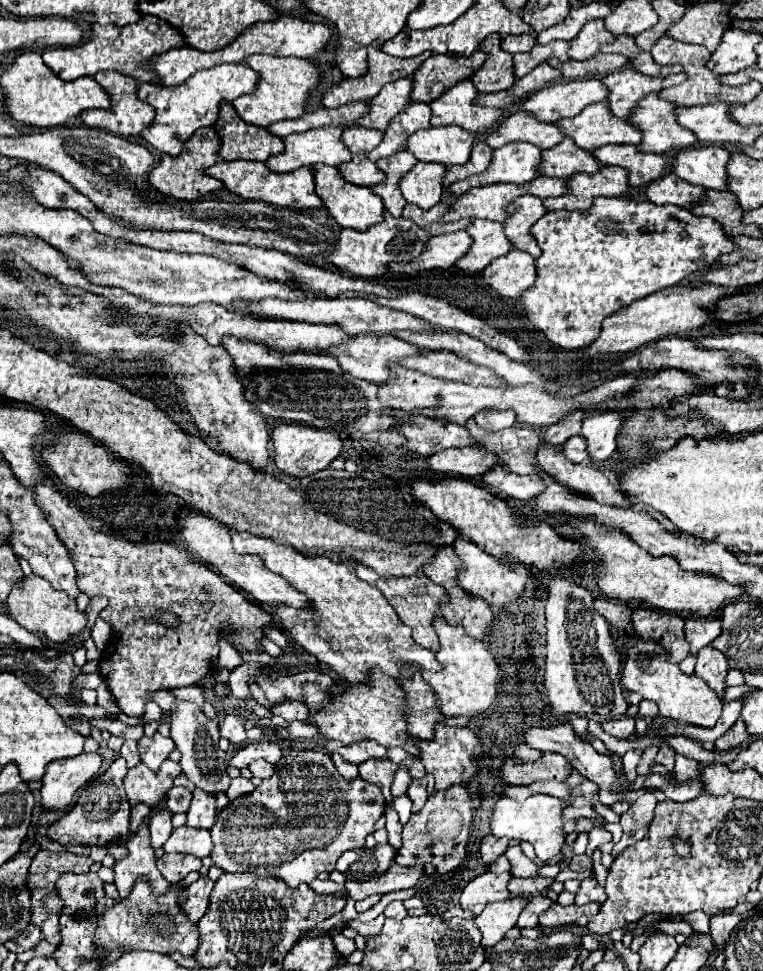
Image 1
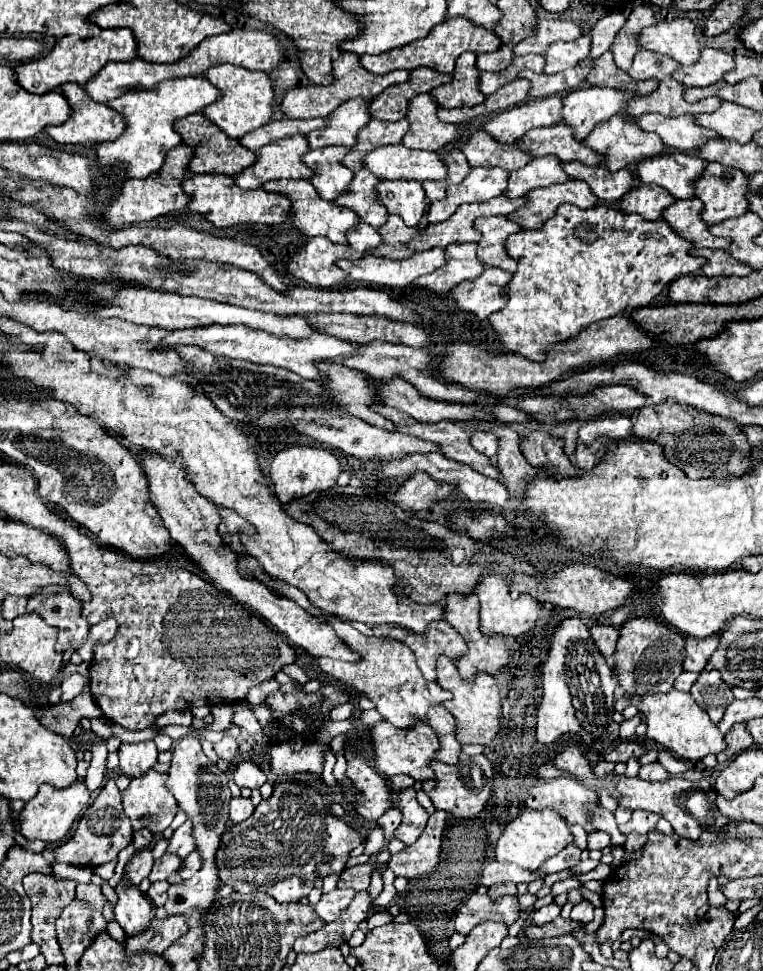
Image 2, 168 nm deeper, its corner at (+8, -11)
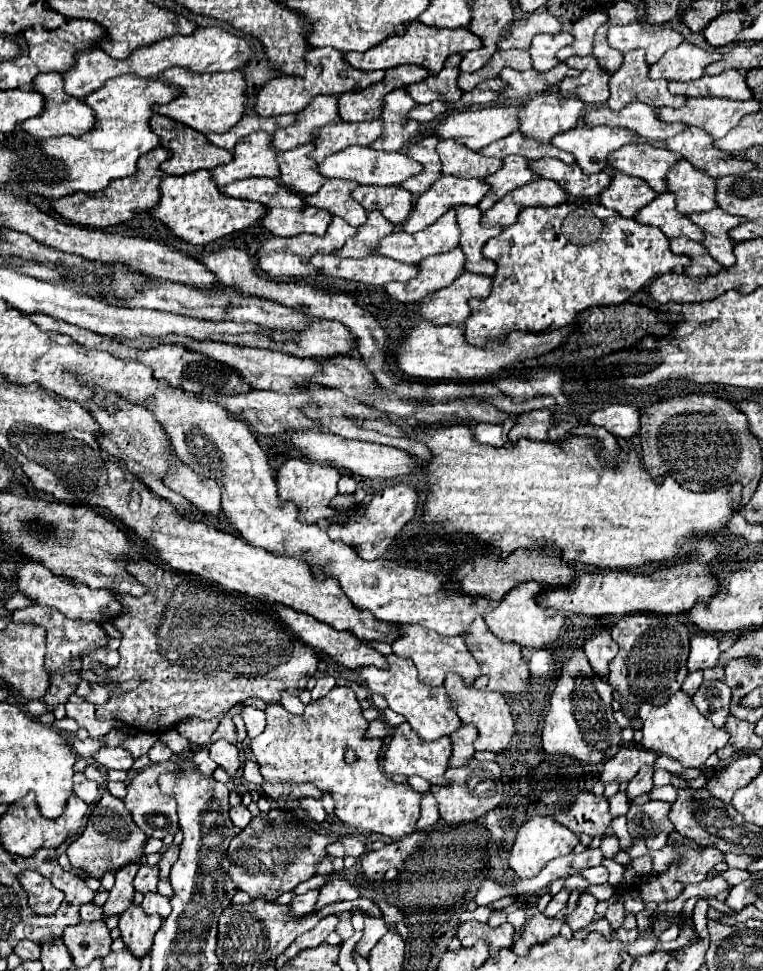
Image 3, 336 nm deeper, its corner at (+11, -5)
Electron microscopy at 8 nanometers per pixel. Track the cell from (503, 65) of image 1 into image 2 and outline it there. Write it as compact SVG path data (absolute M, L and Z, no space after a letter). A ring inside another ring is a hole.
M472 51L462 53L462 57L456 61L456 71L452 75L452 81L432 91L440 107L472 107L480 105L486 99L478 89L482 71L476 69L474 63L476 63L476 53Z

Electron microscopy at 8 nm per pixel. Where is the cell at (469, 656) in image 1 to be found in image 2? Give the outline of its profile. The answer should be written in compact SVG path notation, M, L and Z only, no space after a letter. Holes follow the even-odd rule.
M440 657L436 665L436 681L452 691L452 699L444 701L444 707L452 713L456 719L456 739L460 743L478 743L478 745L490 745L494 735L500 729L500 693L496 687L496 679L488 673L478 673L474 679L460 677L454 661L450 657Z

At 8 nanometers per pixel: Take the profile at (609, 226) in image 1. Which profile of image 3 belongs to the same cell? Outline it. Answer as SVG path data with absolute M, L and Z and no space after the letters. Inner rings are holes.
M563 203L555 207L527 207L521 209L517 223L505 227L495 239L489 239L483 247L485 259L497 263L493 275L493 289L487 299L471 299L471 315L465 321L465 341L483 347L487 341L503 339L509 331L555 331L575 323L575 317L589 307L607 307L627 301L655 275L683 269L689 265L685 255L673 255L669 251L669 239L661 229L641 225L635 219L625 219L613 209L605 209L599 203L577 205Z

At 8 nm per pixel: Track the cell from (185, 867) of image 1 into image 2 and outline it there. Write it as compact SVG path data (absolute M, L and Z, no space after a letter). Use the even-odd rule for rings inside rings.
M156 881L156 883L152 883L152 885L150 885L150 889L148 889L148 895L150 895L150 899L152 899L154 907L160 907L160 905L164 905L168 887L170 887L170 883L168 883L168 881Z

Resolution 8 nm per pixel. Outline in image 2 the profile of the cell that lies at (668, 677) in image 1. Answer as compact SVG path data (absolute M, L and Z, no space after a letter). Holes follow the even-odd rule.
M672 689L662 695L650 695L650 693L648 695L622 695L622 699L616 701L616 709L620 705L628 705L628 703L636 705L646 715L646 725L648 725L646 735L682 759L698 761L710 753L718 755L726 747L722 733L710 721L708 713L704 713L704 709L700 709L700 705L696 705L696 701L692 699L690 693Z

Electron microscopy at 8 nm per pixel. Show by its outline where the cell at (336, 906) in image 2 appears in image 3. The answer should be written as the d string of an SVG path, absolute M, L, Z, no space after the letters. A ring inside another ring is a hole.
M315 889L315 891L307 891L305 895L295 895L295 897L291 899L291 903L289 903L289 915L301 917L301 915L311 913L311 909L313 909L315 903L317 903L317 895L319 895L317 889Z

